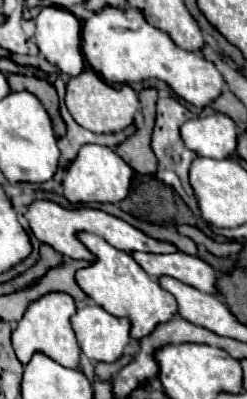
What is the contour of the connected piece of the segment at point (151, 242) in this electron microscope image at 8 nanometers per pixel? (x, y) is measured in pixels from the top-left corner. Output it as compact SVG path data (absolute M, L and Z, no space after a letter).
M34 201L30 203L28 211L26 211L26 219L28 219L28 225L34 233L34 237L40 241L40 243L46 243L50 247L54 247L60 255L64 257L72 257L72 259L86 259L90 261L92 255L88 253L88 249L78 241L76 233L78 231L90 231L90 233L96 233L100 237L104 237L112 247L116 249L122 249L126 253L130 251L148 251L148 253L174 253L176 247L170 245L170 243L164 243L164 241L156 241L148 235L144 235L140 229L128 225L126 221L114 217L114 215L108 215L104 211L98 211L98 209L90 209L90 207L76 207L76 209L66 209L54 201Z

